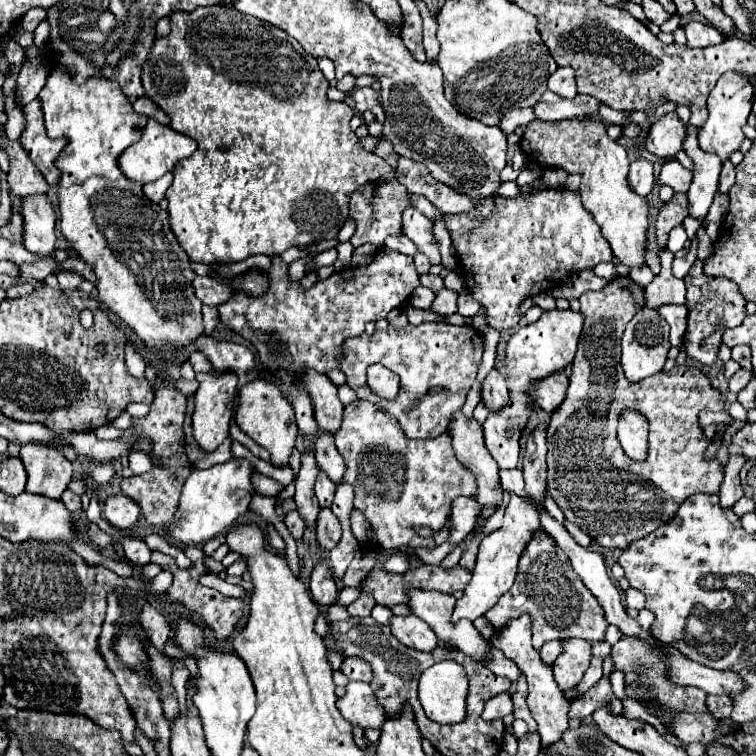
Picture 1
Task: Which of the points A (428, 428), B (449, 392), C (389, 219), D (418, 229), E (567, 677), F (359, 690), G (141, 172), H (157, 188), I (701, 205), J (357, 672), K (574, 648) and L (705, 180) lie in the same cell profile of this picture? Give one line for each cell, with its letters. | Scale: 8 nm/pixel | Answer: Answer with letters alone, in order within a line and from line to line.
A B
C
D
E K
F
G
H
I L
J

